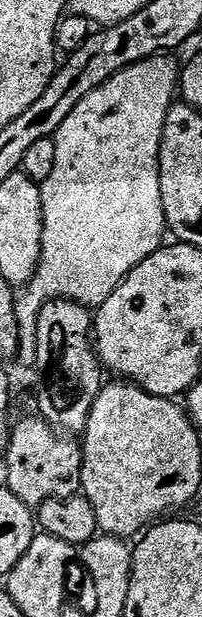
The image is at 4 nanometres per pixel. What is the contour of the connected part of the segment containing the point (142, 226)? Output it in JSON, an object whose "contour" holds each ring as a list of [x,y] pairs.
{"contour":[[[169,54],[154,55],[133,63],[113,75],[104,85],[92,89],[52,136],[56,145],[56,169],[41,183],[42,256],[36,273],[17,296],[19,360],[33,364],[38,358],[36,325],[40,309],[54,299],[72,299],[87,309],[97,309],[152,253],[164,246],[168,228],[160,197],[160,145],[164,121],[176,102],[180,63]]]}

